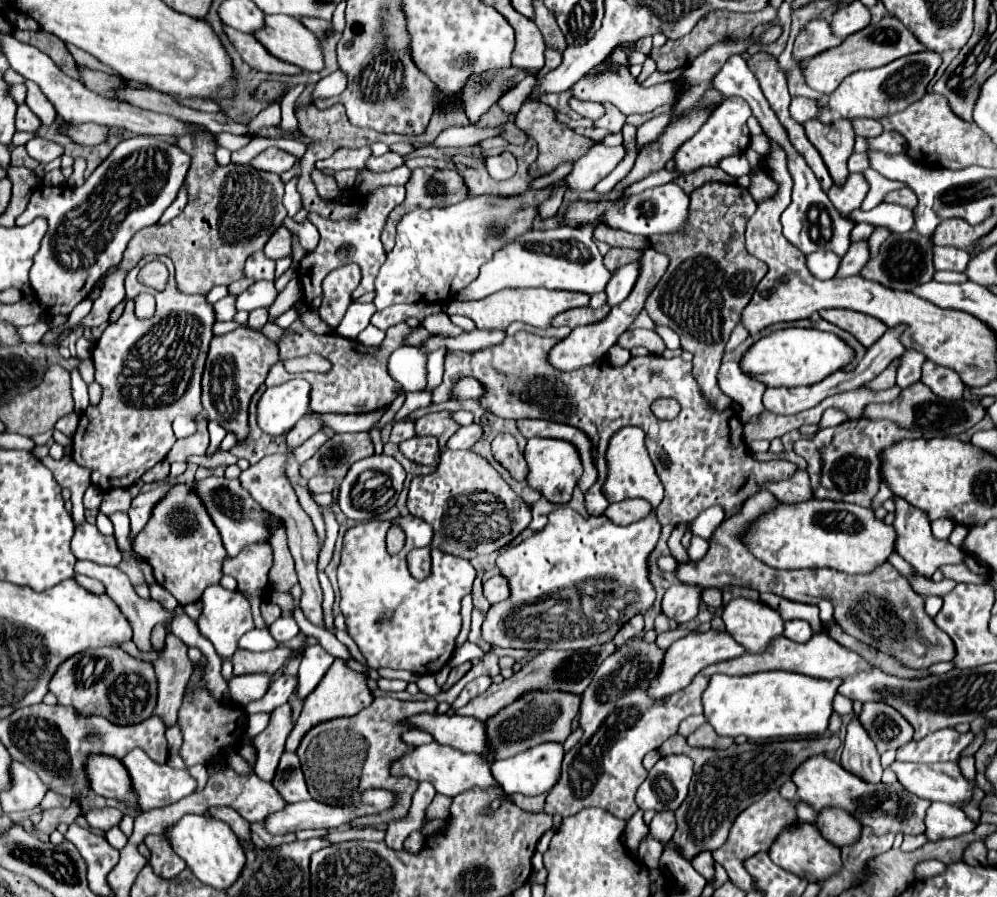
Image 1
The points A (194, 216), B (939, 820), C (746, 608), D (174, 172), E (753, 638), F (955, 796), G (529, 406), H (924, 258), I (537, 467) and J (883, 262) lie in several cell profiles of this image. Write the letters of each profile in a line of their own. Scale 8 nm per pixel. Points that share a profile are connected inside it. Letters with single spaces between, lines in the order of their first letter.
A
B
C E
D
F
G
H J
I

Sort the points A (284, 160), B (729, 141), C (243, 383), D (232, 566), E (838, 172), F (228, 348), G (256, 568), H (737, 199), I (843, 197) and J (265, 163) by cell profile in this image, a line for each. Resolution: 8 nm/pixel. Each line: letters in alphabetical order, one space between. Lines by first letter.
A J
B
C F
D G
E
H
I

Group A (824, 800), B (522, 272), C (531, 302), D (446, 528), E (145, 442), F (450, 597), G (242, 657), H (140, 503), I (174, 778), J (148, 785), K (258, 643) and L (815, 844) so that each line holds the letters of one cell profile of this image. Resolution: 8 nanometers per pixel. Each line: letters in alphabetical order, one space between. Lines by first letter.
A
B
C
D
E
F
G
H
I J
K
L

